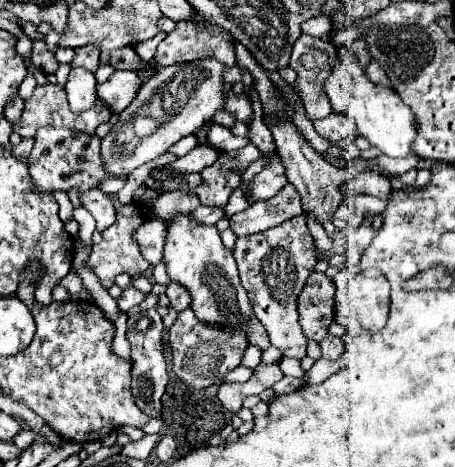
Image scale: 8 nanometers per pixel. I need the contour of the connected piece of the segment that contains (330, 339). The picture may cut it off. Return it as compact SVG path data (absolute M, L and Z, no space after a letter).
M327 335L319 345L321 345L321 353L323 353L325 359L339 359L341 353L345 351L343 341L335 335Z

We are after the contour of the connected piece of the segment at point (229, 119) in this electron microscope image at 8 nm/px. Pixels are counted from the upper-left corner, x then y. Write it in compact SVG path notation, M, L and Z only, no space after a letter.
M224 109L217 111L217 113L210 119L213 123L223 125L227 128L232 128L236 122L235 117Z

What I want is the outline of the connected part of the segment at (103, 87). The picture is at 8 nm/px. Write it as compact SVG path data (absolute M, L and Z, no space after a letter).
M115 71L105 83L99 85L99 101L111 113L119 115L137 95L141 83L133 71Z

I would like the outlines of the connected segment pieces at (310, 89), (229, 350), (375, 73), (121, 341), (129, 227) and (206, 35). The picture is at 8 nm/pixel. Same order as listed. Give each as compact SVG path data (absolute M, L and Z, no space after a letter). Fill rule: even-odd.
M301 35L295 45L293 45L293 53L291 53L291 59L289 59L289 67L297 73L297 79L295 79L295 87L305 103L305 109L307 109L307 117L311 121L317 121L317 119L323 119L327 117L331 111L331 105L329 105L329 99L323 91L323 83L325 79L331 75L331 67L339 61L339 51L337 47L331 43L331 41L323 41L323 39L317 39L317 37L311 37L311 35Z
M185 309L179 313L169 333L171 333L169 341L171 341L171 353L173 353L173 371L185 385L195 389L211 387L215 383L219 385L225 373L229 373L241 363L241 357L249 345L243 331L233 333L231 329L205 325L195 317L191 309ZM195 381L201 381L201 383L195 383Z
M369 63L367 69L365 69L365 75L367 75L369 81L373 81L377 85L383 85L383 87L389 85L389 79L387 79L385 71L379 67L379 63Z
M121 313L115 321L115 327L117 327L117 333L115 333L115 341L113 341L113 351L121 357L121 359L127 359L131 361L131 343L127 341L125 333L127 333L127 327L125 327L125 321L127 321L127 315Z
M111 193L109 199L113 201L115 205L115 211L117 211L117 221L105 229L101 235L101 243L99 245L93 245L91 249L91 255L89 255L89 269L99 277L101 285L105 289L113 287L115 285L115 277L119 273L129 273L131 277L139 277L141 273L145 273L149 269L149 263L145 261L145 257L141 255L141 247L139 243L133 239L133 233L147 221L147 207L143 203L129 203L129 205L123 205L119 203L117 199L117 193Z
M179 21L177 29L169 33L165 41L159 43L155 63L167 67L203 57L215 57L217 61L231 67L235 65L235 51L231 51L231 43L231 35L207 21Z

